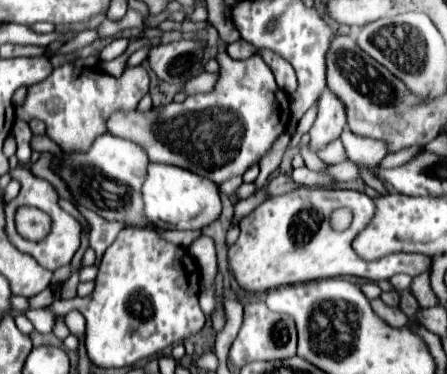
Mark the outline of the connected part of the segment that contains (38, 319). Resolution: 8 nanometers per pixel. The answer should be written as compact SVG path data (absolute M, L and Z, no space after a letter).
M40 308L40 310L28 310L26 318L34 324L34 328L38 332L42 332L42 334L52 332L52 326L54 326L54 314L52 312L48 312L44 308Z

